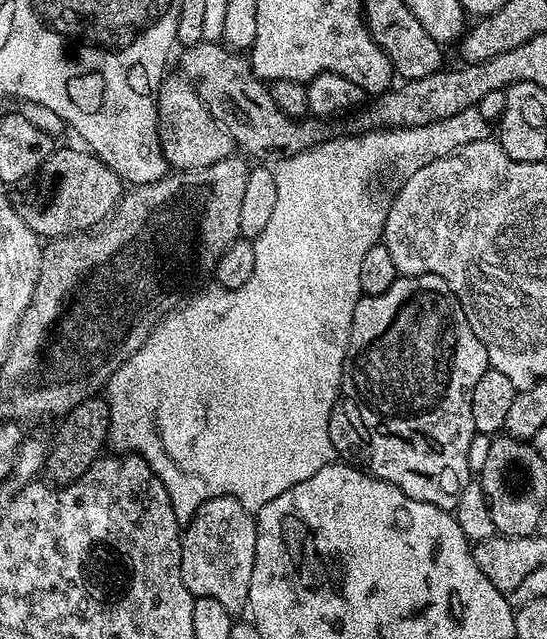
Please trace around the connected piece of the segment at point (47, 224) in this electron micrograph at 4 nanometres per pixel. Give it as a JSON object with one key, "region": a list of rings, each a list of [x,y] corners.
{"region":[[[55,147],[40,169],[42,196],[30,196],[27,200],[17,201],[19,214],[39,238],[72,236],[76,232],[88,232],[97,228],[117,208],[124,195],[124,184],[118,179],[118,175],[99,156],[79,148]]]}

